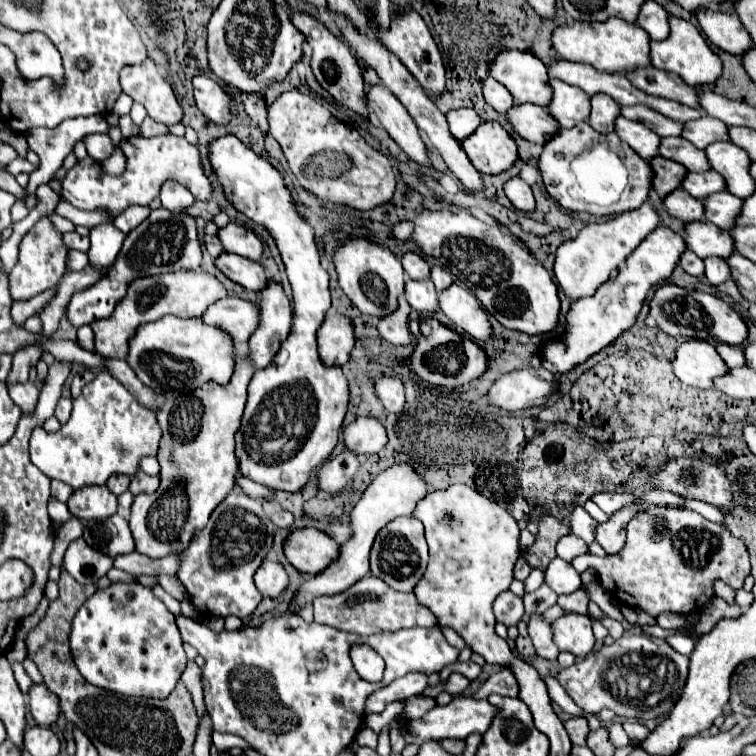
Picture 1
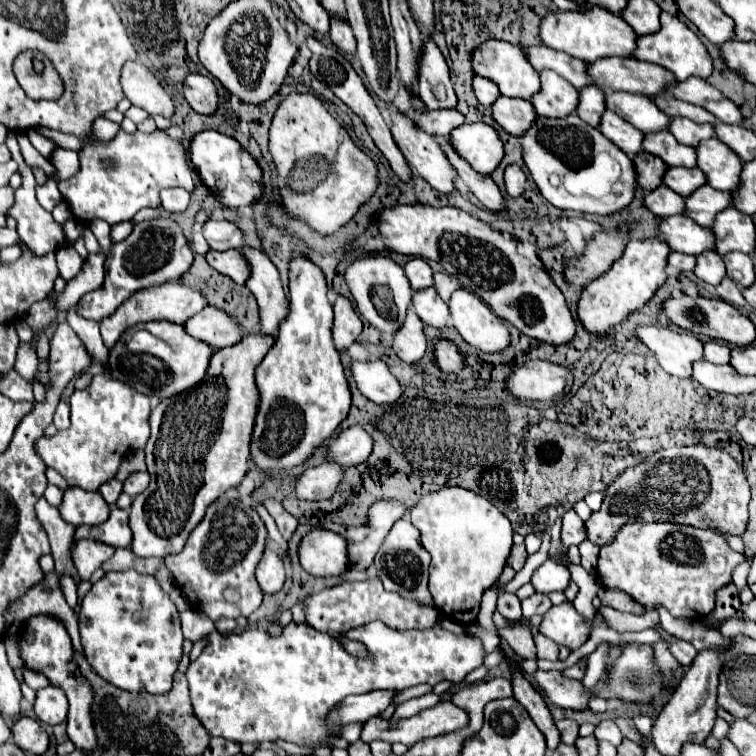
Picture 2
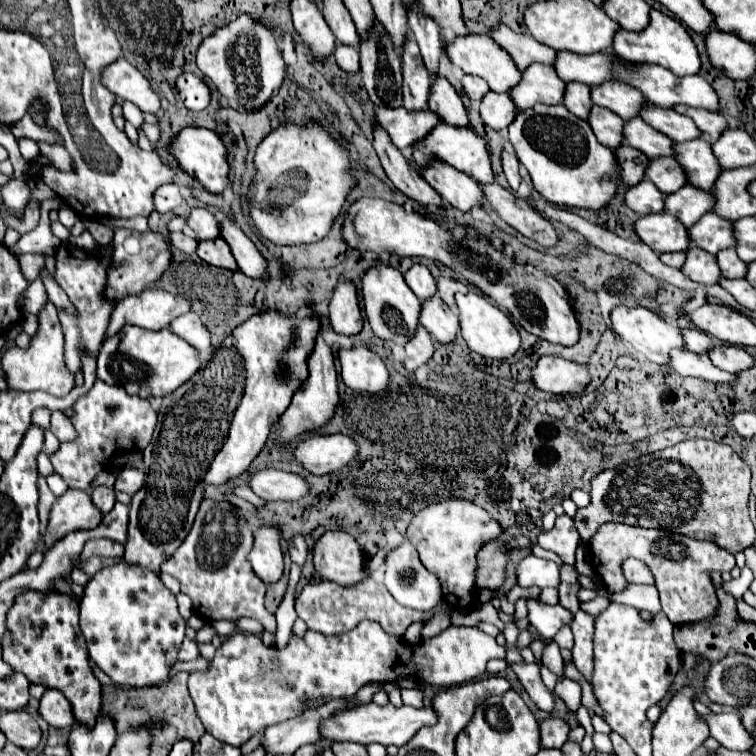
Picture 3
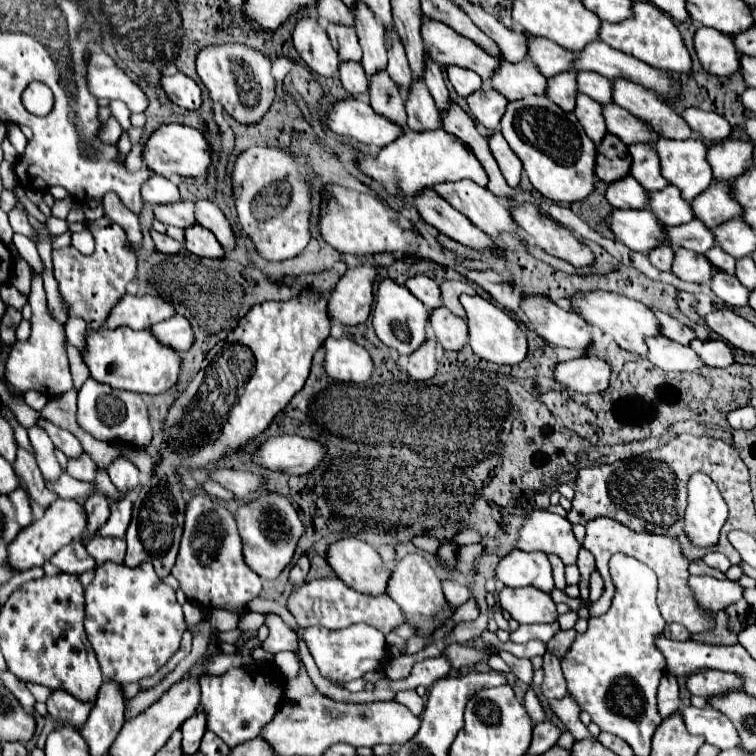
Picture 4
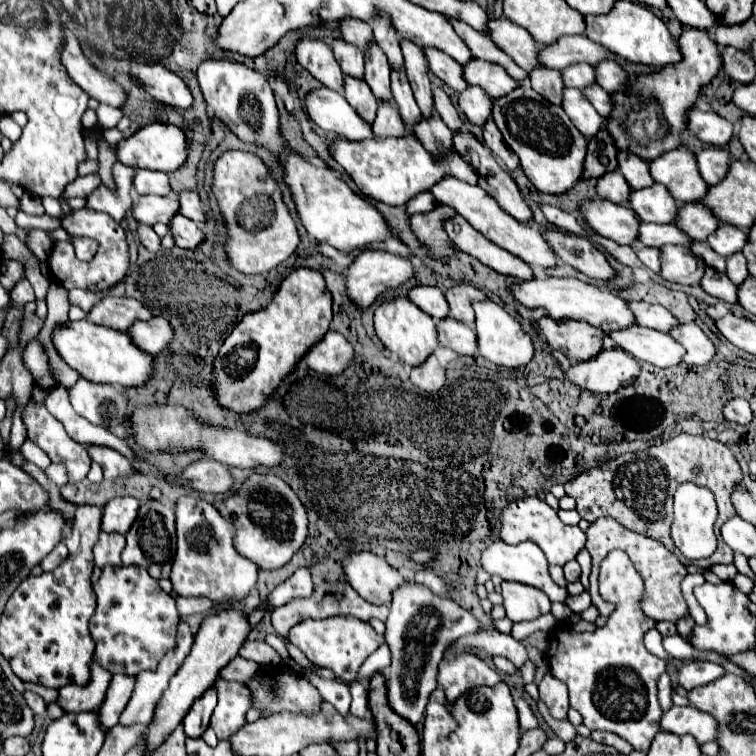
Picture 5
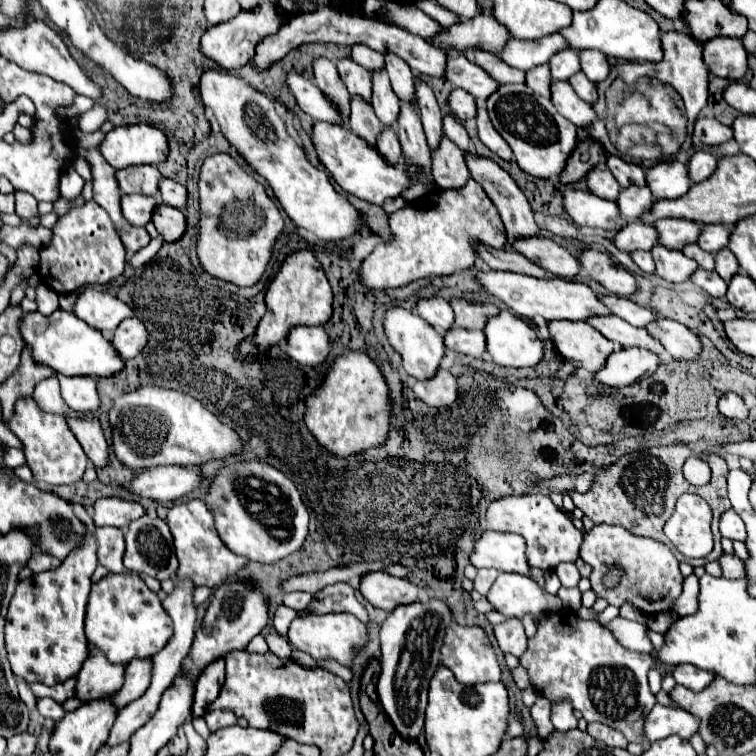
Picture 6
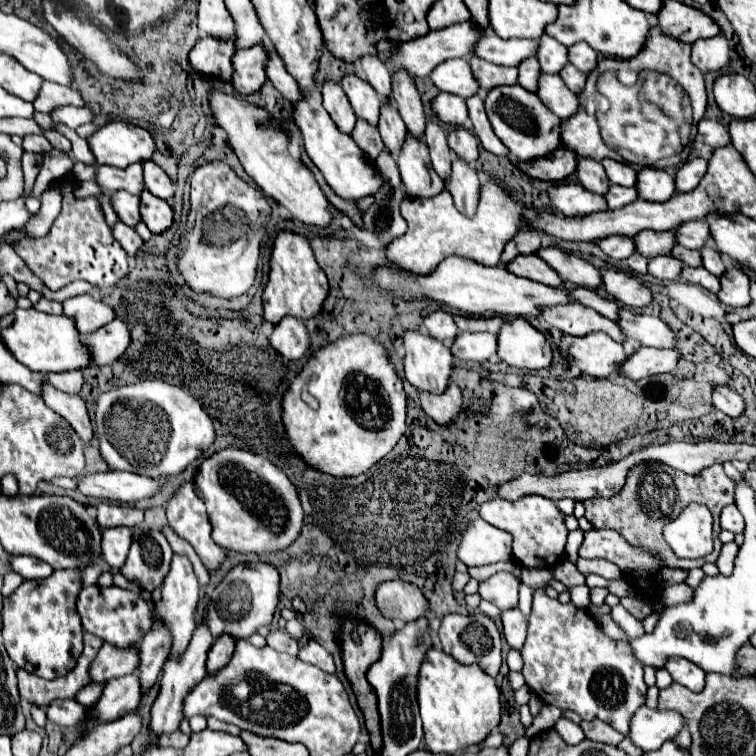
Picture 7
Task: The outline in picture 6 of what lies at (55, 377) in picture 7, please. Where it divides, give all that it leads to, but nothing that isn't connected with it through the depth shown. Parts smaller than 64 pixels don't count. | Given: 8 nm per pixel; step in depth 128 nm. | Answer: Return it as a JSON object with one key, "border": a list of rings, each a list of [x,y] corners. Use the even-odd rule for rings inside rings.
{"border":[[[58,374],[64,402],[80,412],[96,412],[100,408],[98,386],[94,378],[88,376],[64,376]]]}

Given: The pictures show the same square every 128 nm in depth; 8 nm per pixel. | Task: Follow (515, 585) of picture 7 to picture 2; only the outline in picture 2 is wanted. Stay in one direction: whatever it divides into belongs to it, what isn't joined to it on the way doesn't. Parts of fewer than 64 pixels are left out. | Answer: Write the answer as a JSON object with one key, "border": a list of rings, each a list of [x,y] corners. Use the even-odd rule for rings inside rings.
{"border":[[[564,602],[560,606],[552,606],[544,614],[540,632],[554,640],[558,646],[578,650],[590,638],[592,628],[570,602]]]}

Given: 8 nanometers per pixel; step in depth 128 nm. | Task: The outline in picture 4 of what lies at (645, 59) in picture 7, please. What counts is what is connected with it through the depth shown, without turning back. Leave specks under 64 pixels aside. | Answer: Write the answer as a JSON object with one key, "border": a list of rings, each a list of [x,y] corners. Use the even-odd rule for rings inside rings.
{"border":[[[702,26],[694,36],[694,48],[706,72],[730,76],[740,70],[740,54],[728,34]]]}

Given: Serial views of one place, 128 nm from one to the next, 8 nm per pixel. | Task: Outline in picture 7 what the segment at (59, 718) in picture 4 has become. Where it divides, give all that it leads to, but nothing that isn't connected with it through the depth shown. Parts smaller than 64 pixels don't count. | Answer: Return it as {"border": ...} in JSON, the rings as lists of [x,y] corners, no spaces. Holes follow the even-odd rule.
{"border":[[[104,644],[90,666],[94,684],[106,684],[112,678],[132,672],[136,672],[136,652],[120,652],[120,648],[112,648],[112,644]]]}

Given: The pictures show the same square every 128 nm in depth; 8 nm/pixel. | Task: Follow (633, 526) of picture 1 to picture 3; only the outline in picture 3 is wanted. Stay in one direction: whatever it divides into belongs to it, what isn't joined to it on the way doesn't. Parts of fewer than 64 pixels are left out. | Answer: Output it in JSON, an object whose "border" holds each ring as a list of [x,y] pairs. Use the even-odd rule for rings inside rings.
{"border":[[[604,524],[600,532],[590,540],[590,562],[598,578],[604,586],[612,592],[622,592],[628,582],[622,572],[622,564],[628,558],[642,560],[654,574],[656,588],[660,592],[662,612],[666,614],[672,624],[688,624],[700,622],[714,614],[718,606],[718,598],[712,586],[712,572],[730,572],[736,562],[734,556],[720,548],[710,540],[696,540],[684,534],[668,532],[668,530],[646,530],[640,526],[626,526],[626,524]]]}

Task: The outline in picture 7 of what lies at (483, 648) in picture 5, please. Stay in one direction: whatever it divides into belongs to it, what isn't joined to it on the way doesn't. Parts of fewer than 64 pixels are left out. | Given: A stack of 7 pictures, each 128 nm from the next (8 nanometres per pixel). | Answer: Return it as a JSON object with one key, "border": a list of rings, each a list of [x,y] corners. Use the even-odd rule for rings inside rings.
{"border":[[[518,608],[502,612],[502,634],[508,642],[510,648],[520,650],[524,646],[526,640],[526,618],[522,616],[522,612]]]}

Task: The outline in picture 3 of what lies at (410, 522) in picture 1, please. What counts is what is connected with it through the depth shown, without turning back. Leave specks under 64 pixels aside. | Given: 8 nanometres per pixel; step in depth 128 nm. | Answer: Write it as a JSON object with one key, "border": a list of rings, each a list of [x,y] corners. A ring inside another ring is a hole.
{"border":[[[404,538],[404,542],[390,550],[386,554],[386,578],[384,578],[384,584],[388,588],[388,592],[402,604],[402,606],[408,606],[408,608],[416,608],[420,612],[430,612],[434,610],[440,602],[442,602],[442,596],[440,596],[440,582],[436,580],[436,576],[432,576],[424,564],[420,562],[420,556],[416,552],[416,548],[412,546],[412,542],[408,538]]]}

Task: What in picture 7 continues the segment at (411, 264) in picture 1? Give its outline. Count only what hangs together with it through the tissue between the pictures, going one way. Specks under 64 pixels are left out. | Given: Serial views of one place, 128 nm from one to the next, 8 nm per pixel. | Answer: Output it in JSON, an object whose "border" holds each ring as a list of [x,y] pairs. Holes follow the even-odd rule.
{"border":[[[434,310],[430,312],[426,318],[424,318],[424,326],[426,330],[430,332],[430,336],[450,344],[454,340],[454,336],[458,334],[458,328],[452,320],[452,314],[450,312],[444,312],[444,310]]]}

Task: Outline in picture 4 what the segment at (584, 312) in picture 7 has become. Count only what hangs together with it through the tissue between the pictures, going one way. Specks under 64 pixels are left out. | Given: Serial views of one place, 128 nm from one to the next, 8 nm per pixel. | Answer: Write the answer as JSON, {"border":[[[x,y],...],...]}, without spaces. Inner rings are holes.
{"border":[[[668,338],[648,340],[648,348],[648,360],[666,372],[694,372],[706,366],[690,346],[676,344]]]}

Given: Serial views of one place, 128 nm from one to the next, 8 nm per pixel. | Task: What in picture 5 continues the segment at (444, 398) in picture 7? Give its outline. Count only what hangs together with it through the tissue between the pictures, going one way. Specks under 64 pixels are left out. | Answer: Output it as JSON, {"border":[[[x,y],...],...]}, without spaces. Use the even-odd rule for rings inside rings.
{"border":[[[428,356],[420,366],[414,366],[410,370],[410,380],[414,386],[418,386],[424,392],[436,392],[444,388],[444,368],[436,360],[436,356]]]}

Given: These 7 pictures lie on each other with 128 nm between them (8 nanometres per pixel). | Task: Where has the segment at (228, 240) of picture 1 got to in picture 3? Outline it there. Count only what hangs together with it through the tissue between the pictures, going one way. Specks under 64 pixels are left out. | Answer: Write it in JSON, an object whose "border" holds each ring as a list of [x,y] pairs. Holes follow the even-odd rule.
{"border":[[[194,208],[188,216],[188,226],[196,232],[198,240],[216,240],[220,238],[220,222],[204,208]]]}

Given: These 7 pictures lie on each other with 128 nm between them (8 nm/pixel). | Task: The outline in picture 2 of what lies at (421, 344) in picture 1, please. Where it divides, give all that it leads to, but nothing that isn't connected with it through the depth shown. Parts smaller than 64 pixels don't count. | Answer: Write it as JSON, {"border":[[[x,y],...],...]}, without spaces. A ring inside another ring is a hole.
{"border":[[[448,338],[436,340],[434,362],[444,372],[460,372],[466,366],[466,354]]]}

